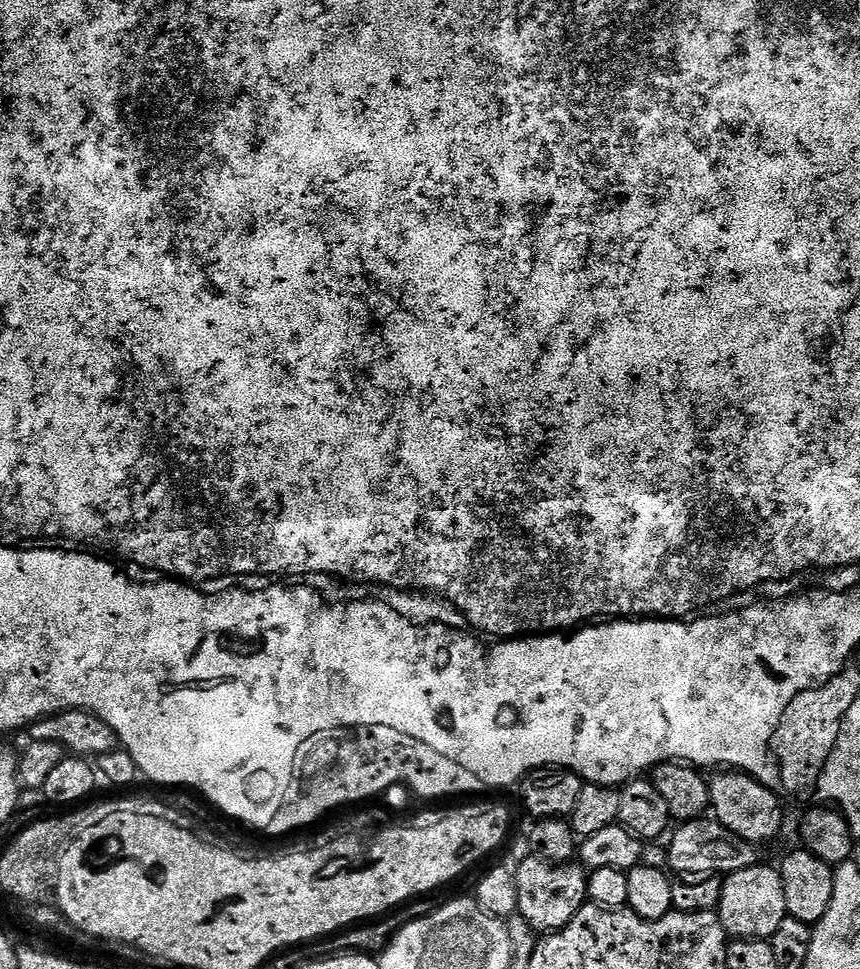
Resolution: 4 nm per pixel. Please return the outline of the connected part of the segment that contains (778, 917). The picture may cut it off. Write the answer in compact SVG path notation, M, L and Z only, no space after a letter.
M757 862L749 868L725 875L722 880L722 898L718 915L729 937L738 940L771 941L774 930L782 926L788 915L786 890L775 867Z

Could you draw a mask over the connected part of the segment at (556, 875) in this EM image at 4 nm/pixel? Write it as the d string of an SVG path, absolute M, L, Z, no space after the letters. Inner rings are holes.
M529 858L515 865L518 890L517 913L530 922L538 934L551 934L565 928L588 900L588 872L579 863L545 864L543 860Z

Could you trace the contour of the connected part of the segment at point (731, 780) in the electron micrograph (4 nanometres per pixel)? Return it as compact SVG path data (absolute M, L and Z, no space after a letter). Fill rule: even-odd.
M726 770L713 776L715 777L711 777L708 788L711 794L710 810L715 821L736 837L756 846L779 834L784 822L781 797L758 783L752 776L738 770Z

